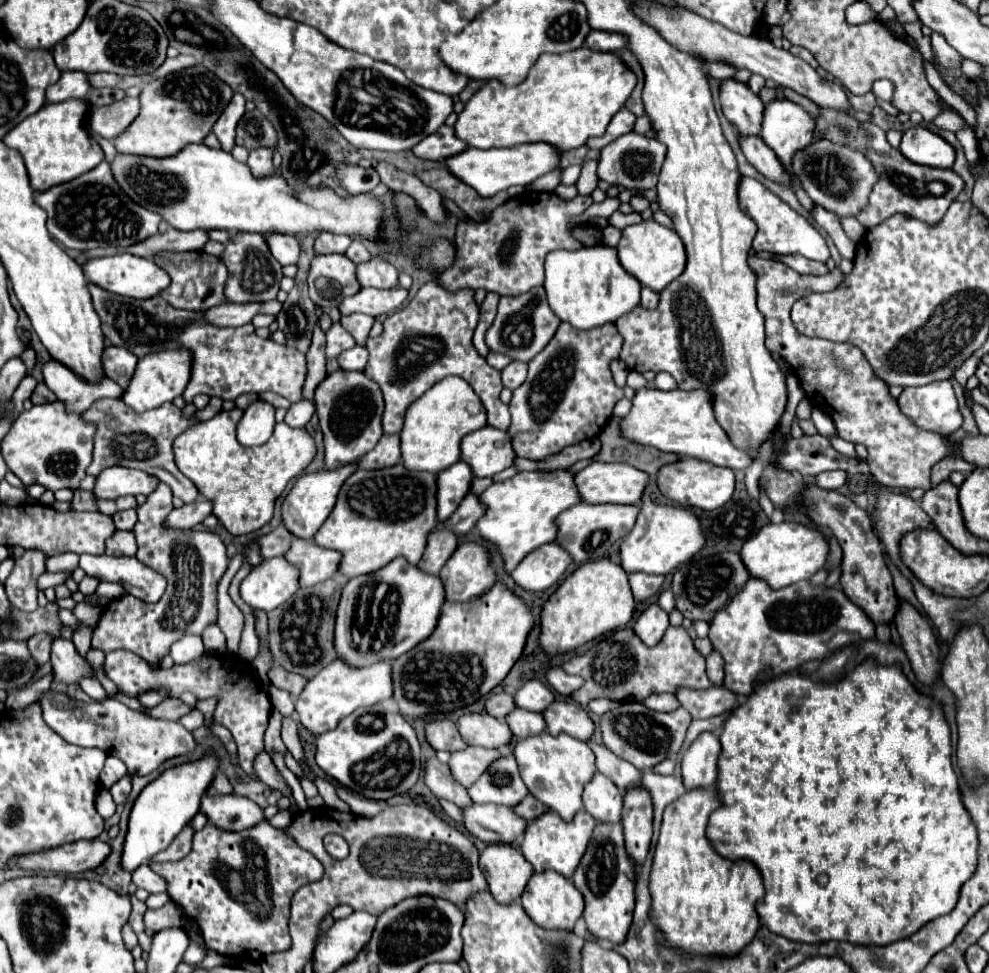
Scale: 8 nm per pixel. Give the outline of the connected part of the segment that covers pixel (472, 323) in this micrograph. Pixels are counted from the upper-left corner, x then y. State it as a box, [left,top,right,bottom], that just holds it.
[366,280,510,434]

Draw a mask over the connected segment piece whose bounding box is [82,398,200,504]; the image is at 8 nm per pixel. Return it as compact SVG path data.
M102 398L92 404L82 414L84 422L90 422L96 426L94 436L94 452L92 452L92 464L88 466L90 476L98 476L104 468L110 466L126 466L144 470L150 476L156 476L160 482L166 482L174 496L178 496L184 504L192 504L198 500L196 486L176 468L174 464L174 452L172 442L178 434L182 434L188 426L196 424L194 418L182 418L182 412L174 404L162 404L160 408L154 408L152 412L132 412L122 400L114 398Z

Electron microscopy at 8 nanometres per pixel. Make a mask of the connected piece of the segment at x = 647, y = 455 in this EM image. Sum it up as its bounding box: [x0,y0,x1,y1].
[596,418,678,476]

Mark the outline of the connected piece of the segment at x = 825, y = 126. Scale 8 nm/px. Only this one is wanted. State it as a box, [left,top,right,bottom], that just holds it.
[814,108,964,228]

